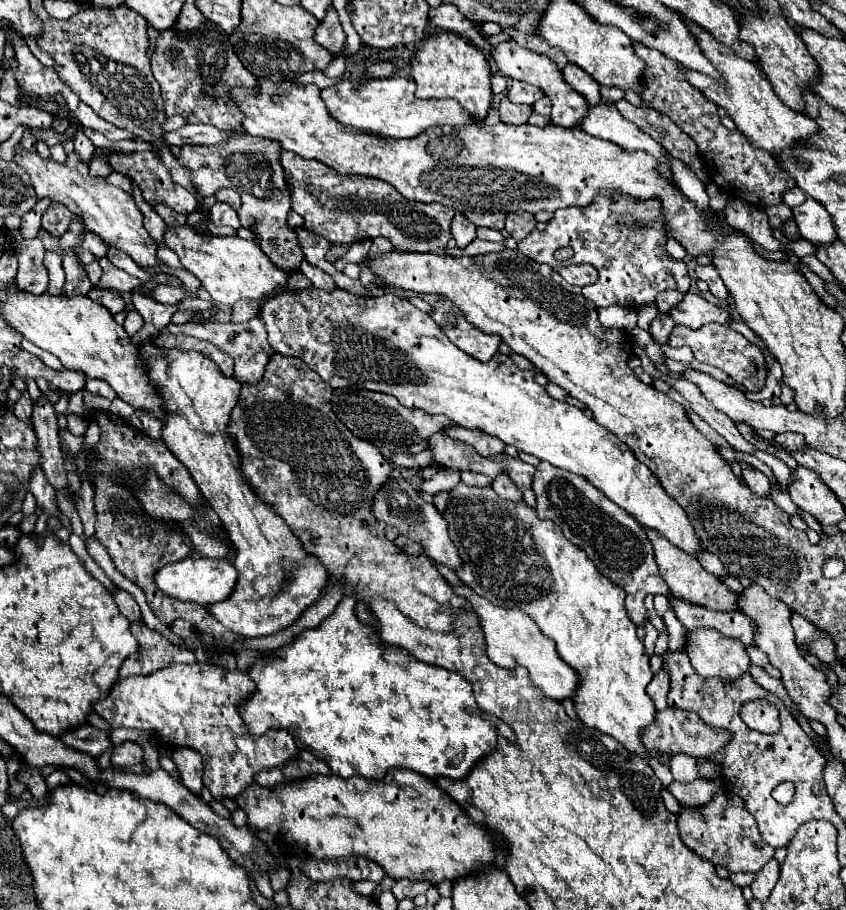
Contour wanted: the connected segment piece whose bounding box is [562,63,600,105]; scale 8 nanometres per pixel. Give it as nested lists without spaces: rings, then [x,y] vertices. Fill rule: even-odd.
[[[568,63],[562,69],[562,77],[564,81],[582,97],[586,97],[586,101],[590,105],[598,105],[600,103],[600,85],[594,83],[594,79],[590,75],[586,75],[586,71],[574,67],[572,63]]]

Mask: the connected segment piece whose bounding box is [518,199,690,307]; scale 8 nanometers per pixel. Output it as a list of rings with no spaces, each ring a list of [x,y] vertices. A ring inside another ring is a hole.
[[[596,199],[588,207],[570,207],[570,209],[558,209],[554,211],[552,221],[548,221],[544,231],[534,231],[534,241],[520,241],[518,251],[538,263],[546,263],[554,269],[560,265],[570,265],[570,263],[592,263],[600,279],[594,285],[588,287],[572,287],[574,293],[584,295],[590,299],[596,307],[608,307],[608,305],[626,305],[626,307],[640,307],[640,305],[652,305],[656,303],[656,295],[660,291],[680,291],[686,293],[690,287],[690,277],[686,273],[684,261],[676,261],[666,253],[666,229],[662,219],[658,219],[658,203],[634,203],[634,199],[618,199],[618,203],[610,199]],[[560,247],[572,247],[574,255],[566,263],[554,259],[554,251]]]

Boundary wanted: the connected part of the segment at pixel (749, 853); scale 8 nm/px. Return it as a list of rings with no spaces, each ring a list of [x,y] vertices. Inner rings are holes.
[[[716,793],[710,805],[696,807],[694,811],[682,809],[678,815],[678,827],[682,841],[698,855],[704,855],[714,865],[722,865],[732,873],[756,873],[772,857],[774,849],[762,843],[758,827],[754,827],[752,815],[742,807],[742,799],[728,793]]]

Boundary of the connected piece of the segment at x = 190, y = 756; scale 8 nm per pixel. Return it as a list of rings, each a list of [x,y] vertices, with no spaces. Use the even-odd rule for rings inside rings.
[[[180,747],[180,749],[174,749],[170,759],[174,761],[174,765],[178,769],[182,785],[188,791],[198,795],[202,789],[202,761],[198,759],[198,753]]]

